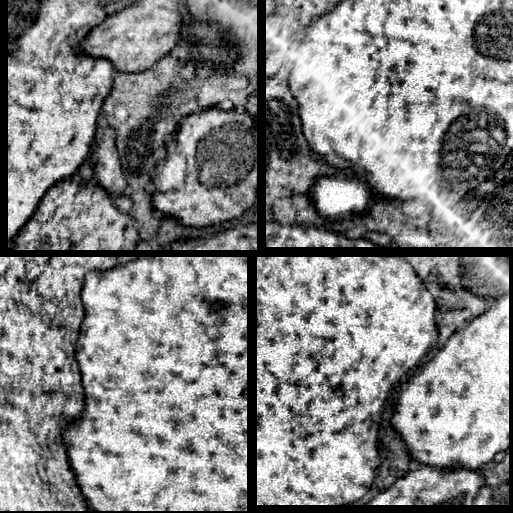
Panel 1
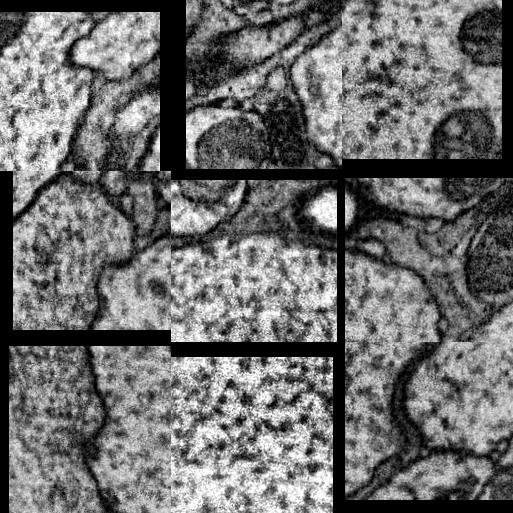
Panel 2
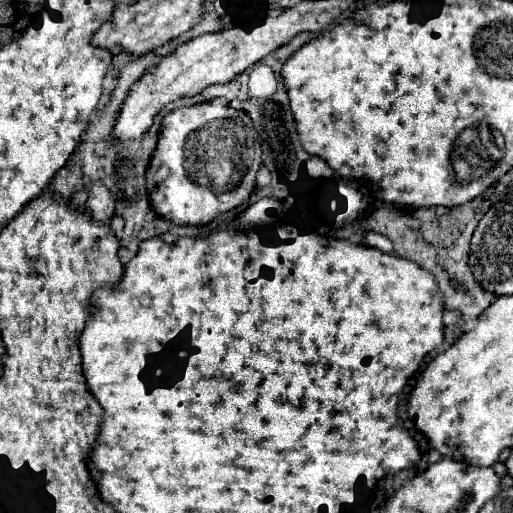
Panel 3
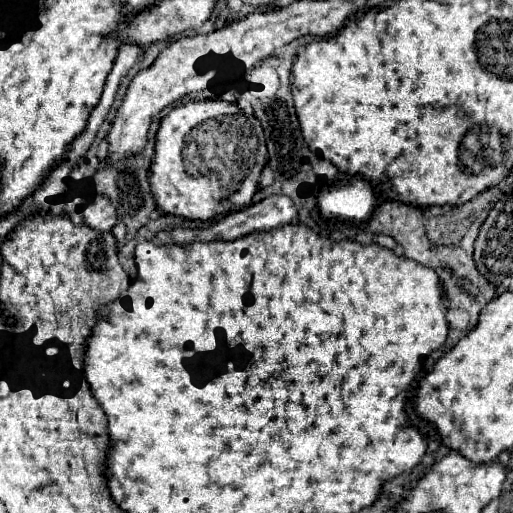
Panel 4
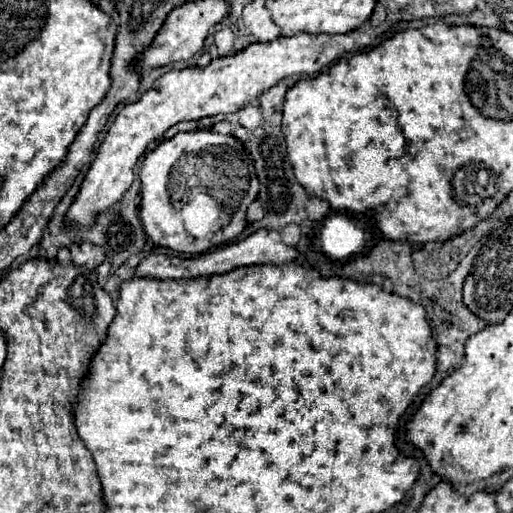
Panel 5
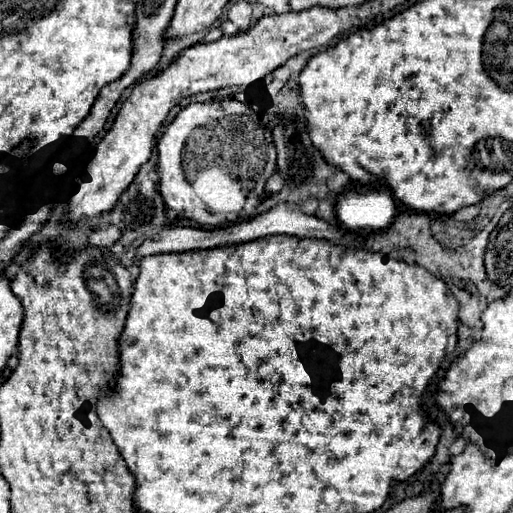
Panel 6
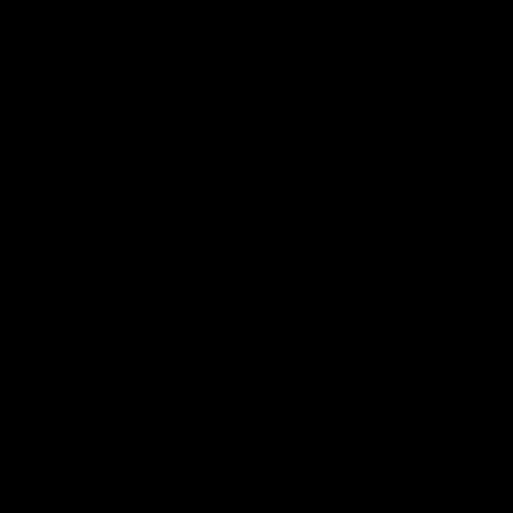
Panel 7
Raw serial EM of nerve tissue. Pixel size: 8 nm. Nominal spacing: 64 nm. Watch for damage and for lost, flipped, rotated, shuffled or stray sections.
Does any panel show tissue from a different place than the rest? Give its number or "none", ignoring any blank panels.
none

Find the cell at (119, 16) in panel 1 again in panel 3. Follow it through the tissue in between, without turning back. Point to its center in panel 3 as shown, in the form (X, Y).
(162, 15)

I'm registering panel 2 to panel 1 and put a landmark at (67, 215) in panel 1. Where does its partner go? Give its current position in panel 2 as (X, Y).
(66, 206)

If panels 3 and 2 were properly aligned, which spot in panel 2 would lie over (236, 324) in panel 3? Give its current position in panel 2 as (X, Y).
(231, 332)

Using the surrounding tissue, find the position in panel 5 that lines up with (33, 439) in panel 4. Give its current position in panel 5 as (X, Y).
(15, 471)

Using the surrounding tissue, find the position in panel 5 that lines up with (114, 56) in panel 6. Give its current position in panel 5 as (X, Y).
(100, 82)

